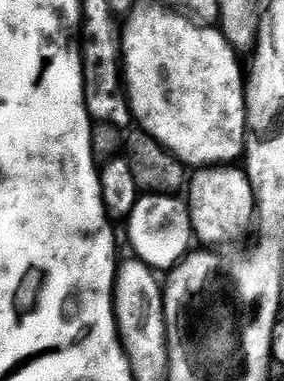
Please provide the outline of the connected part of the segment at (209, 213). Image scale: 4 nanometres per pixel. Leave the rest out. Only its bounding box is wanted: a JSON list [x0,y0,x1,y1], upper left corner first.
[185,164,257,248]

